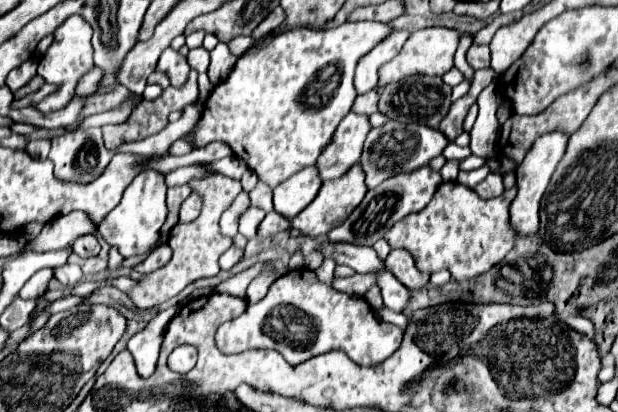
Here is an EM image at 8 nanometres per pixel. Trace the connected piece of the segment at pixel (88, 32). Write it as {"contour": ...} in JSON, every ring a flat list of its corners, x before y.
{"contour":[[69,16,57,30,55,30,55,40,53,44,47,48,47,52,43,54,41,62,39,62,37,73,40,74,45,82,58,85,60,88,57,92,49,94,47,98,43,98,37,108,43,112,55,112,59,108,63,108,67,102,73,100,75,96,75,88,79,84,79,80,93,68,93,46,91,46,91,36,93,36,93,28,87,20,83,20,83,16]]}

